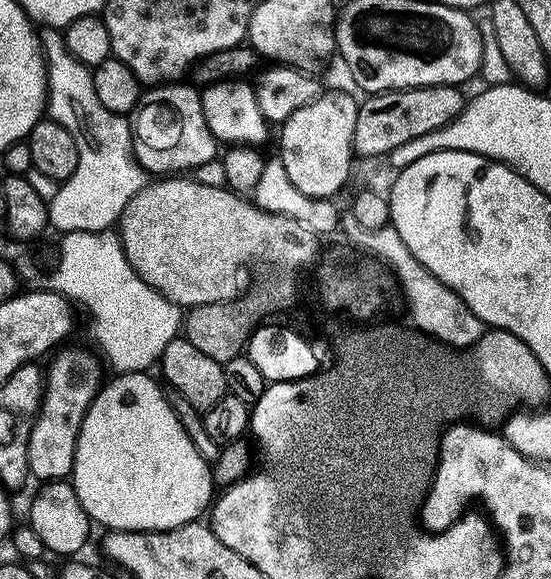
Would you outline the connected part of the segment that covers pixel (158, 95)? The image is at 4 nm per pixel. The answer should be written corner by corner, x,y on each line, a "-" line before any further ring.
187,83
166,84
145,92
142,104
131,118
135,159
145,174
184,175
216,161
218,142
207,126
203,99

